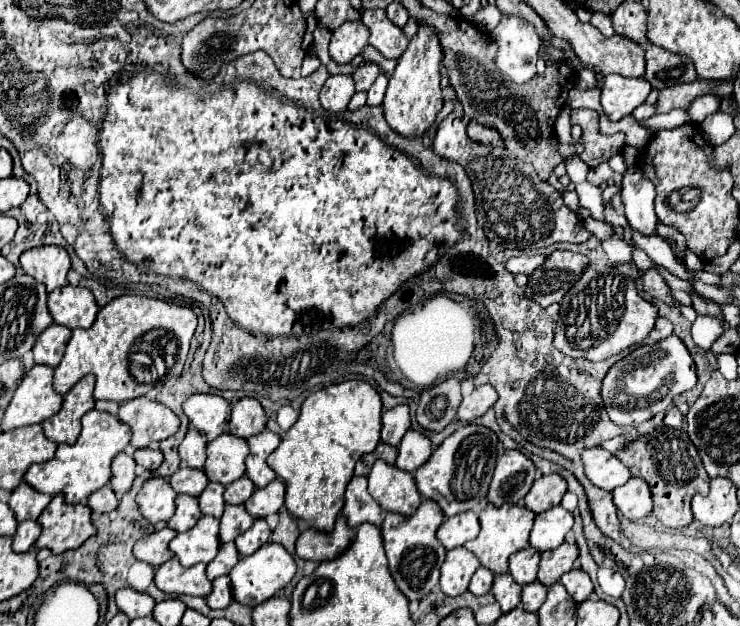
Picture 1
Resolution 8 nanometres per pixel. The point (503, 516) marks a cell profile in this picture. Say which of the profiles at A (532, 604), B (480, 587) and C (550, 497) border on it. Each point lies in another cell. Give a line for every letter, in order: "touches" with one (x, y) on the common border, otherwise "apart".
A: apart
B: touches (488, 569)
C: touches (528, 507)

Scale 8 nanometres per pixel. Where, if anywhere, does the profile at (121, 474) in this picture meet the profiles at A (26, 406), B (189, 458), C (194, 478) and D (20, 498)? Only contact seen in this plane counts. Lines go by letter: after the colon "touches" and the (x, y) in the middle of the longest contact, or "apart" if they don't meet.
A: apart
B: apart
C: apart
D: apart

